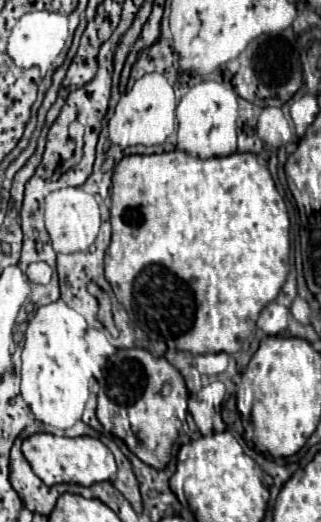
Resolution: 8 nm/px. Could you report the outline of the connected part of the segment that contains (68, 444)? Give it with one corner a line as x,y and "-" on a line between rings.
35,433
23,441
21,447
25,459
29,461
35,475
45,485
57,485
57,483
77,483
83,487
91,487
93,483
111,481
115,477
117,465
113,459
113,453
93,437
57,437
51,433

